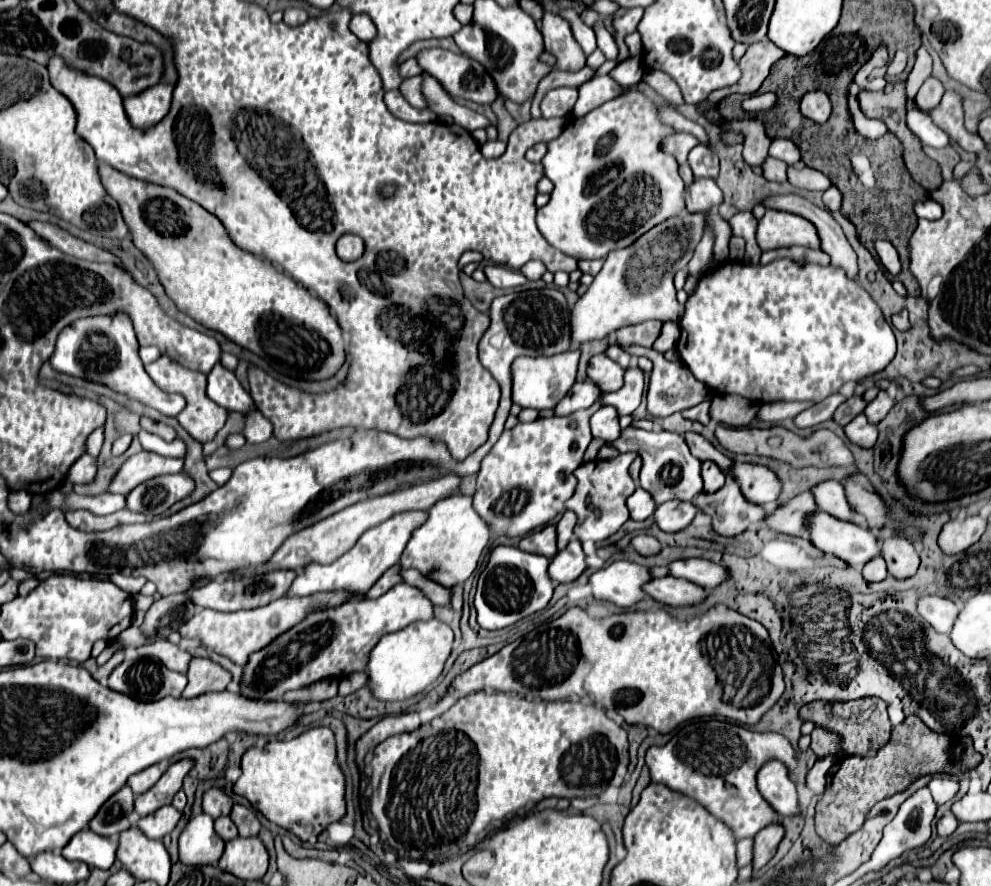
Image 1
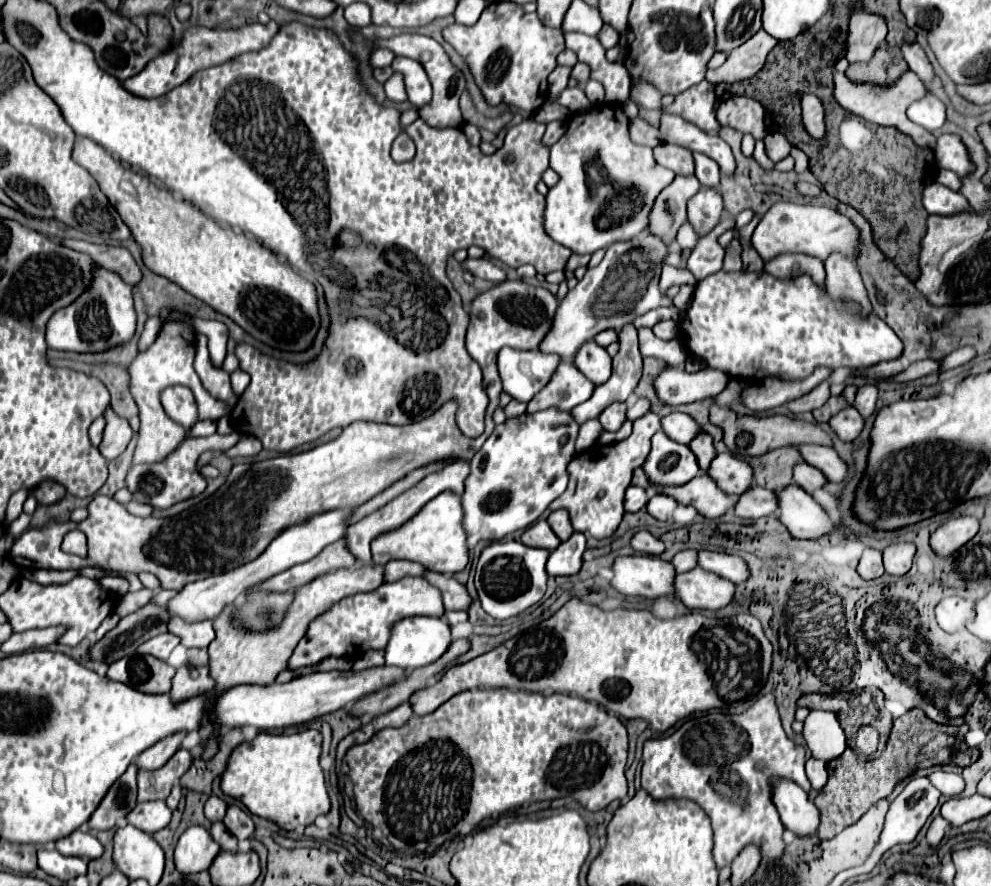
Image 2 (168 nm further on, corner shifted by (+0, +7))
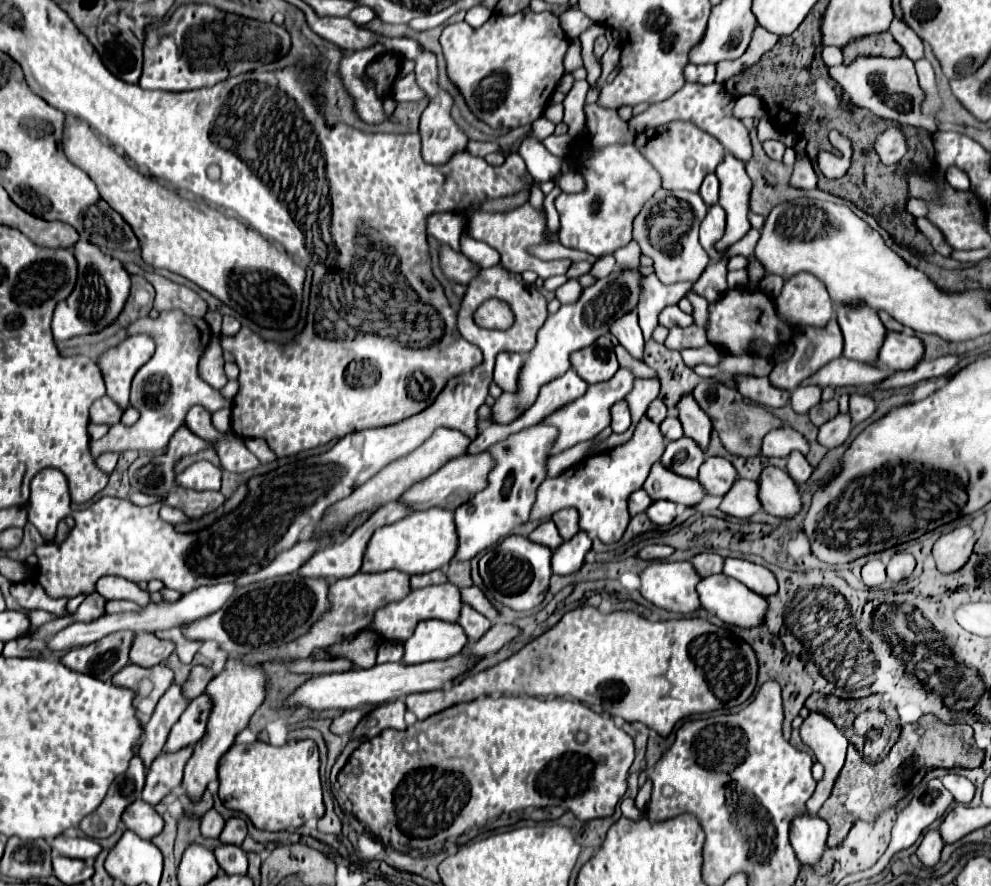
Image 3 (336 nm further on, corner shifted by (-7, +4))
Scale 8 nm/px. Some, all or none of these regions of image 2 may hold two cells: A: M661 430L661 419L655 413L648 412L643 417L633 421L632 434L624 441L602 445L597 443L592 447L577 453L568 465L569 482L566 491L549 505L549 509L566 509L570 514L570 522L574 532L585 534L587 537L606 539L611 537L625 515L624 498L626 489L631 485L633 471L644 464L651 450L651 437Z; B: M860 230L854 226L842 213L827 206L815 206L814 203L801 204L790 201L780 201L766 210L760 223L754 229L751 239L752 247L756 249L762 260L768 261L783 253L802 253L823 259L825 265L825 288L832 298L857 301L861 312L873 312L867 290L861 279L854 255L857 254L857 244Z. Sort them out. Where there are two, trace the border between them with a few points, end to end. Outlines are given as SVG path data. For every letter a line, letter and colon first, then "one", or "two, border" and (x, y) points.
A: one
B: two, border (853, 256), (833, 251), (823, 260)

